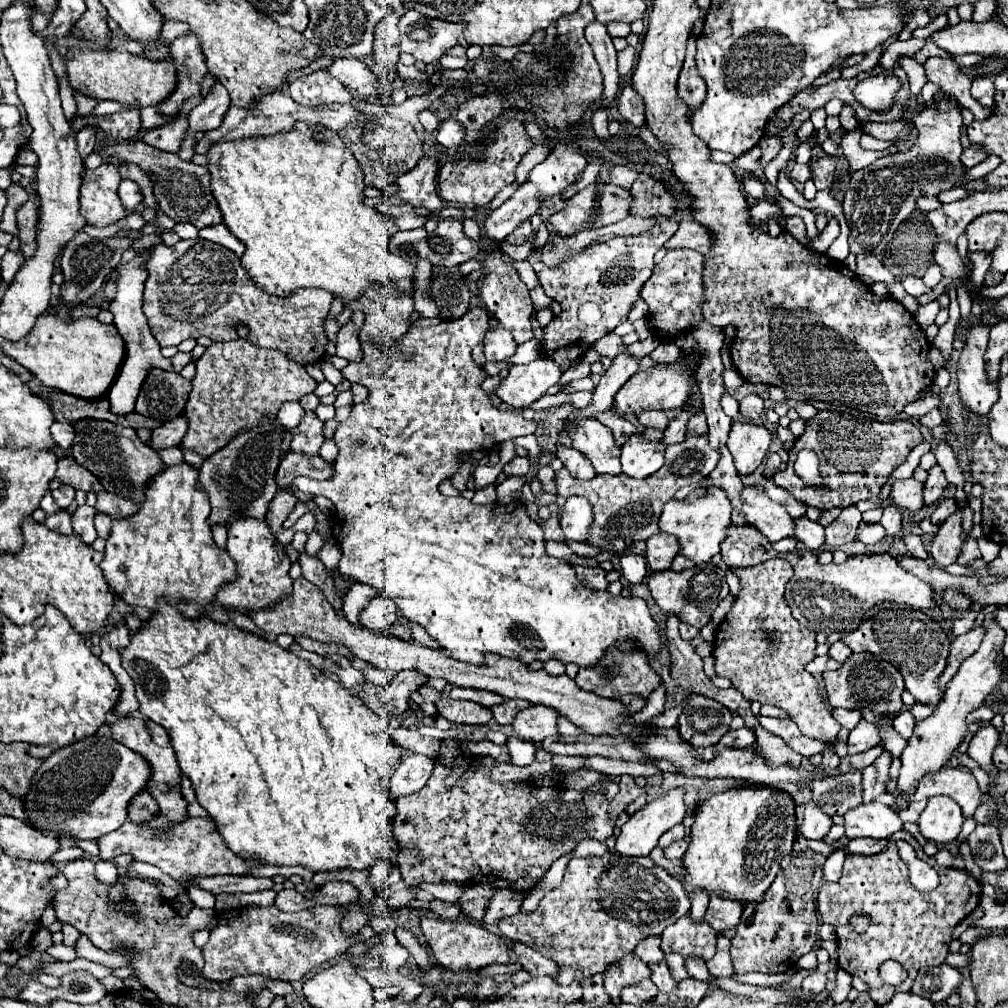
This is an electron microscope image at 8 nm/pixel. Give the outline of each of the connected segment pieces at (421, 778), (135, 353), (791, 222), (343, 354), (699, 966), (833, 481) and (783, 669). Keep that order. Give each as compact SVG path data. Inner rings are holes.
M413 754L411 758L405 758L390 779L389 789L394 798L419 790L433 774L433 764L435 762L431 758L421 754Z
M137 254L133 260L125 262L125 264L119 264L117 270L119 270L119 276L117 276L117 298L115 302L109 306L109 312L115 316L113 324L117 326L117 330L121 332L121 336L125 338L125 346L127 346L127 356L125 356L125 366L121 368L121 374L117 376L117 382L113 384L111 392L109 392L109 410L113 414L131 414L133 412L133 406L135 406L135 400L139 396L139 388L143 386L147 374L151 368L161 368L161 370L169 370L169 372L181 372L189 360L191 360L191 354L183 354L179 352L177 356L172 358L165 358L161 356L161 350L157 346L157 340L153 338L147 322L145 322L145 314L141 310L141 298L143 298L143 284L145 284L145 278L147 278L147 270L145 270L145 262L147 258L143 258L141 254Z
M791 216L791 218L787 220L787 232L789 232L797 242L801 242L803 246L809 246L809 244L811 244L811 240L807 238L807 232L805 232L805 224L803 224L803 220L801 220L799 216Z
M357 312L353 316L353 322L349 322L349 326L343 326L337 334L337 356L339 358L345 358L349 362L361 362L361 356L363 356L363 350L361 350L361 344L357 340L357 334L359 334L359 326L363 324L363 314Z
M693 958L693 962L685 962L685 966L687 966L687 972L689 972L691 978L701 980L701 982L713 982L713 976L709 974L709 970L707 970L707 966L703 962L697 962Z
M819 410L811 420L807 420L805 432L801 438L797 438L795 446L789 452L789 462L785 472L779 472L775 476L775 484L781 488L787 488L787 492L807 504L815 506L819 510L829 510L835 506L847 508L857 504L859 500L867 500L873 494L879 494L883 484L889 480L889 474L895 466L903 464L909 452L923 442L923 434L919 426L897 420L897 422L877 422L877 420L859 420L851 414L831 412L831 410ZM811 448L817 452L821 462L821 478L829 484L829 492L819 492L815 488L807 488L799 476L793 472L793 462L799 454L799 450Z
M773 558L767 560L763 564L757 566L749 566L749 568L733 568L735 576L741 580L741 594L739 594L739 602L733 604L733 608L729 610L729 614L725 616L725 620L719 624L717 632L715 632L715 648L713 648L713 656L715 656L715 672L719 676L725 676L731 680L733 688L737 688L745 700L749 702L759 702L759 704L773 704L779 706L781 710L785 710L791 720L799 726L799 730L805 736L811 738L819 738L819 740L835 740L837 732L841 730L839 722L831 716L831 710L821 694L821 688L817 684L817 680L805 672L805 664L811 662L815 658L815 636L817 632L803 628L793 616L791 610L783 598L785 594L785 586L793 576L793 568L787 560L781 558Z

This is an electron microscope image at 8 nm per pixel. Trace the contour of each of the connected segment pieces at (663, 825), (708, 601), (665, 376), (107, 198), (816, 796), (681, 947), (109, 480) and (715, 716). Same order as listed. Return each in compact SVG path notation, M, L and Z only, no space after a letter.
M681 788L671 790L669 794L645 804L639 812L635 812L633 816L629 816L627 824L623 824L621 834L617 836L617 844L615 844L615 852L621 856L649 856L651 850L657 846L659 836L665 834L669 828L673 828L675 824L679 824L685 818L685 804L683 804L683 796L685 792Z
M699 564L689 570L665 570L661 574L649 574L647 576L647 586L651 590L651 596L655 598L657 606L665 614L677 616L681 622L687 622L689 626L695 626L701 630L709 620L715 608L719 606L721 600L729 594L729 586L725 582L725 572L719 570L715 564Z
M685 354L685 362L683 364L673 364L673 366L653 366L653 370L647 372L637 372L629 378L629 382L615 394L615 402L613 402L613 410L617 410L621 416L635 416L641 410L673 410L673 408L681 408L685 404L685 400L697 392L697 384L693 380L693 370L697 364L697 354L689 356Z
M103 164L95 170L87 170L85 178L83 178L83 184L81 184L81 198L79 198L79 204L81 204L81 216L85 218L87 224L91 226L109 226L109 224L115 224L119 220L123 220L127 216L119 196L117 196L117 188L119 188L119 182L121 182L121 176L119 176L119 168L113 166L113 164Z
M849 772L829 778L819 778L811 782L813 800L821 810L829 816L843 816L847 810L859 806L863 800L863 786L861 786L861 772Z
M685 916L679 922L675 922L673 926L665 928L665 932L661 934L659 946L661 946L663 954L677 952L683 958L697 956L703 962L707 962L715 954L715 940L717 940L717 934L713 934L713 930L707 922L693 924L693 920L689 916Z
M81 420L73 424L77 430L75 442L71 446L71 456L77 464L85 466L91 474L99 478L105 490L127 498L135 504L145 502L145 486L151 482L163 468L163 460L155 450L143 444L133 428L125 428L111 422L101 420Z
M701 694L687 698L679 716L679 734L693 748L707 748L717 744L729 732L733 716L731 710Z

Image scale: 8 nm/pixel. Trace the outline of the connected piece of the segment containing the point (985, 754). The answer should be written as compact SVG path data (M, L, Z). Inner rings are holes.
M983 726L969 742L969 758L973 758L975 762L981 764L981 768L985 772L991 772L995 770L993 762L991 762L991 754L995 750L995 746L999 744L999 734L991 728L991 726Z

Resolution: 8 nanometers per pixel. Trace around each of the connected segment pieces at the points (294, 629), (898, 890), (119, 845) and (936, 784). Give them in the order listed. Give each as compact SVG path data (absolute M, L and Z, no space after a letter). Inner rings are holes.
M299 578L293 582L293 594L285 600L281 600L273 610L259 610L249 614L251 620L265 630L267 634L279 636L279 634L291 634L291 636L307 636L311 640L327 642L327 644L341 644L349 648L355 656L369 662L375 668L381 670L415 670L427 678L443 678L453 686L461 688L475 688L475 690L489 690L503 698L523 698L533 704L545 704L555 708L561 716L569 718L577 728L589 732L589 734L609 734L615 736L617 728L629 720L627 708L617 700L601 698L593 692L579 690L577 684L567 676L549 676L545 670L531 670L529 666L521 666L519 662L513 662L509 658L493 658L489 666L469 666L467 662L455 660L447 656L443 650L433 650L427 646L421 646L419 642L401 642L399 638L389 638L385 632L373 632L365 626L353 626L349 624L341 614L331 608L323 592L311 584L305 578Z
M901 830L889 838L887 850L877 856L847 854L843 876L839 878L839 882L825 882L821 886L817 896L817 910L823 922L835 926L839 944L839 966L851 976L859 976L863 982L867 982L871 986L869 996L877 1004L881 1004L889 1002L889 998L897 992L909 992L919 968L939 966L945 962L953 928L977 908L979 898L981 886L971 874L955 868L941 868L935 858L929 858L921 850L921 844L909 832ZM895 840L909 842L915 848L917 856L937 870L939 886L935 890L919 892L917 888L913 888L913 884L909 882L907 864L901 860ZM853 914L869 916L869 930L855 932L851 926ZM887 960L895 960L907 970L909 976L903 984L889 986L881 982L879 966Z
M187 818L185 822L169 826L165 830L139 828L137 824L127 820L113 834L99 838L97 846L101 860L113 860L119 854L131 854L139 862L159 866L165 874L169 874L177 882L181 882L181 878L193 878L193 876L245 874L249 868L257 866L257 862L241 862L241 858L231 854L225 842L221 842L221 836L217 834L215 822L211 818Z
M945 768L941 770L941 774L929 774L929 778L921 780L921 786L909 800L915 802L931 796L953 798L961 806L965 818L971 818L981 806L981 790L977 786L977 780L973 778L973 774L957 768Z

